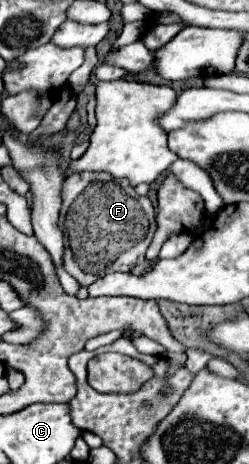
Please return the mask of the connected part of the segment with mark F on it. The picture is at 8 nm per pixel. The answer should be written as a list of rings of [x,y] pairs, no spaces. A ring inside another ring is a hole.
[[[80,172],[64,180],[60,226],[66,234],[68,250],[74,252],[66,252],[66,272],[80,284],[90,286],[106,272],[130,272],[138,260],[144,258],[156,232],[156,218],[152,202],[138,200],[134,188],[130,188],[128,182],[112,182],[106,172]],[[76,200],[80,200],[80,204]],[[98,232],[106,234],[100,236]]]

